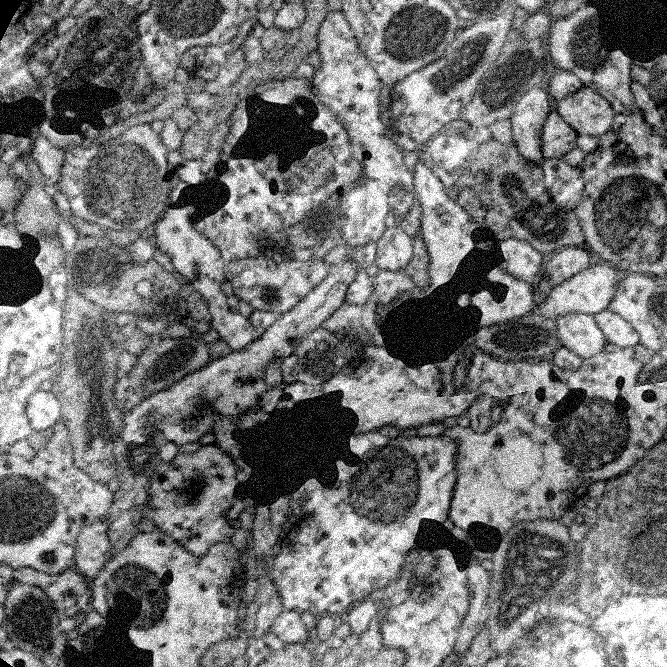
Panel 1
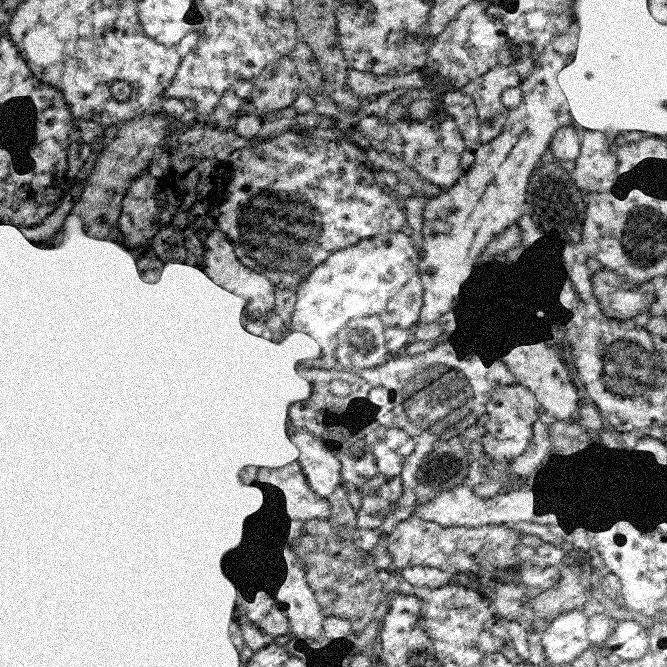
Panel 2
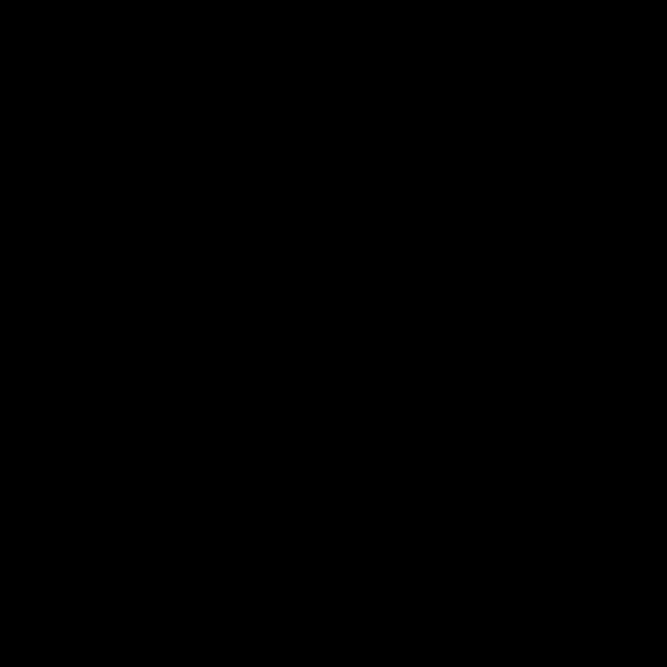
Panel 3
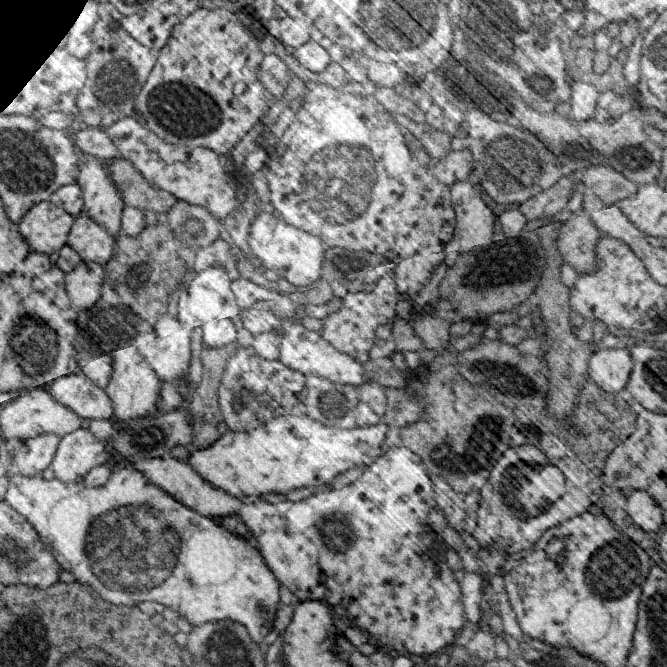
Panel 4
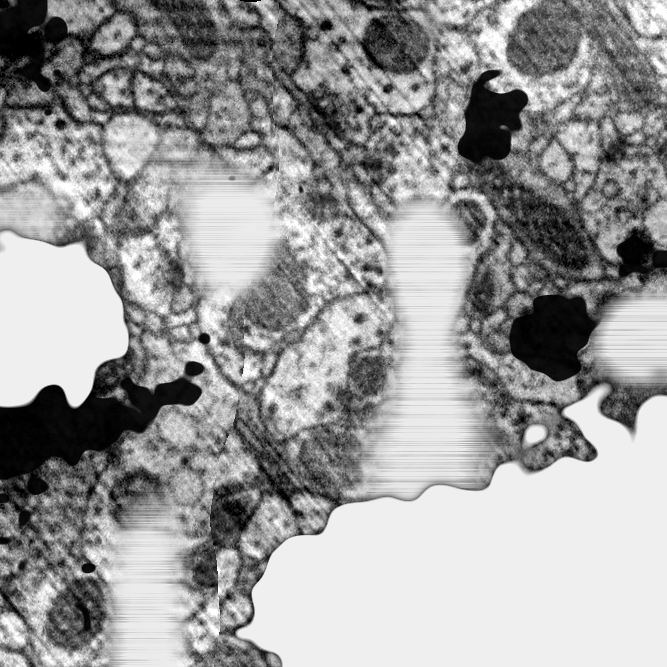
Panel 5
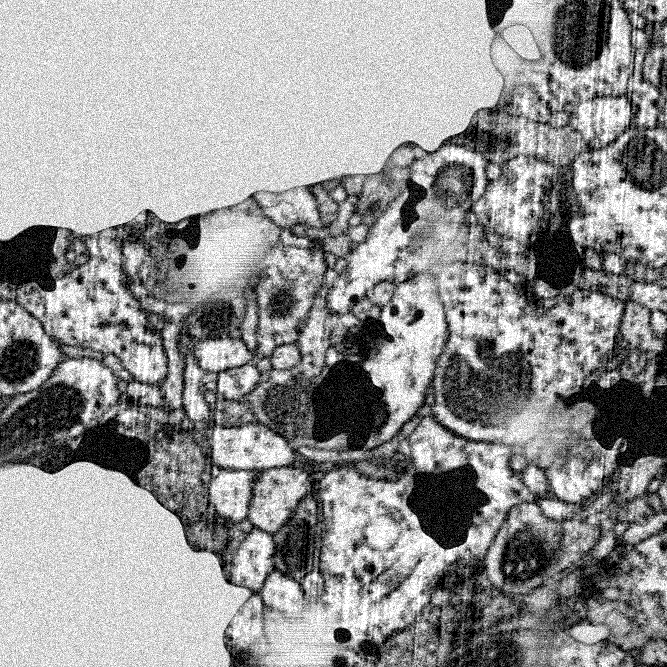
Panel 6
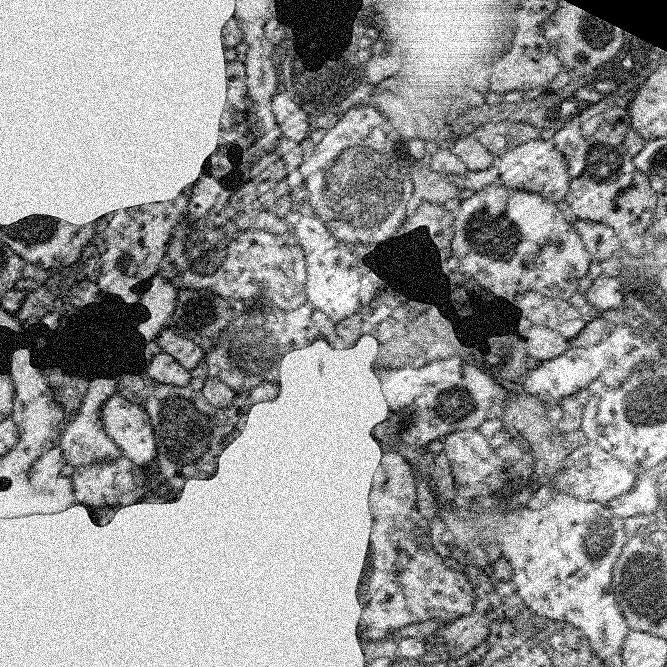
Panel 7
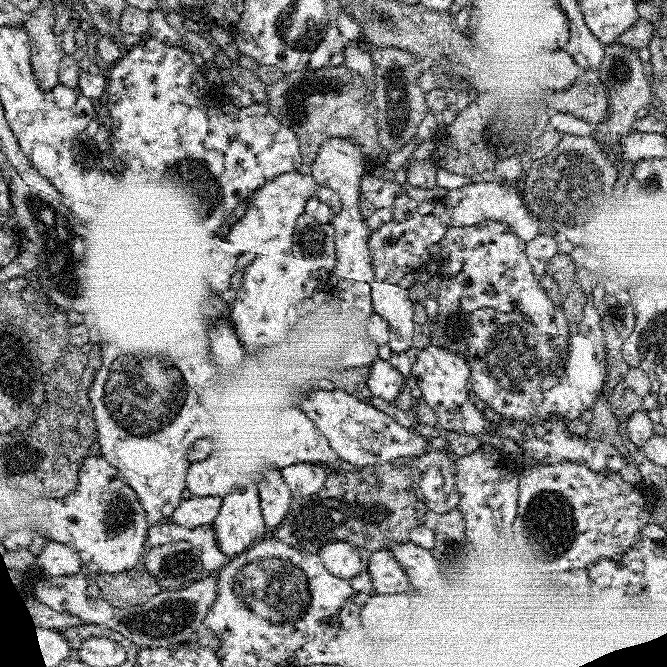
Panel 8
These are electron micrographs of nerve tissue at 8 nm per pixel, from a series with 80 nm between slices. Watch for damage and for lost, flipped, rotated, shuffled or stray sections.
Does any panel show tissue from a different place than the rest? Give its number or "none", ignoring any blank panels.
none

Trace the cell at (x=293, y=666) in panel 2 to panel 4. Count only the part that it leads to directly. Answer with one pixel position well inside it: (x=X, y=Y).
(x=45, y=226)

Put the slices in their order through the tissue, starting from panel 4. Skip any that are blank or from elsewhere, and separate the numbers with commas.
4, 8, 1, 5, 6, 7, 2

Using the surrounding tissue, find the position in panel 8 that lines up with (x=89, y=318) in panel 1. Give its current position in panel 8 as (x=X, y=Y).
(x=481, y=81)

